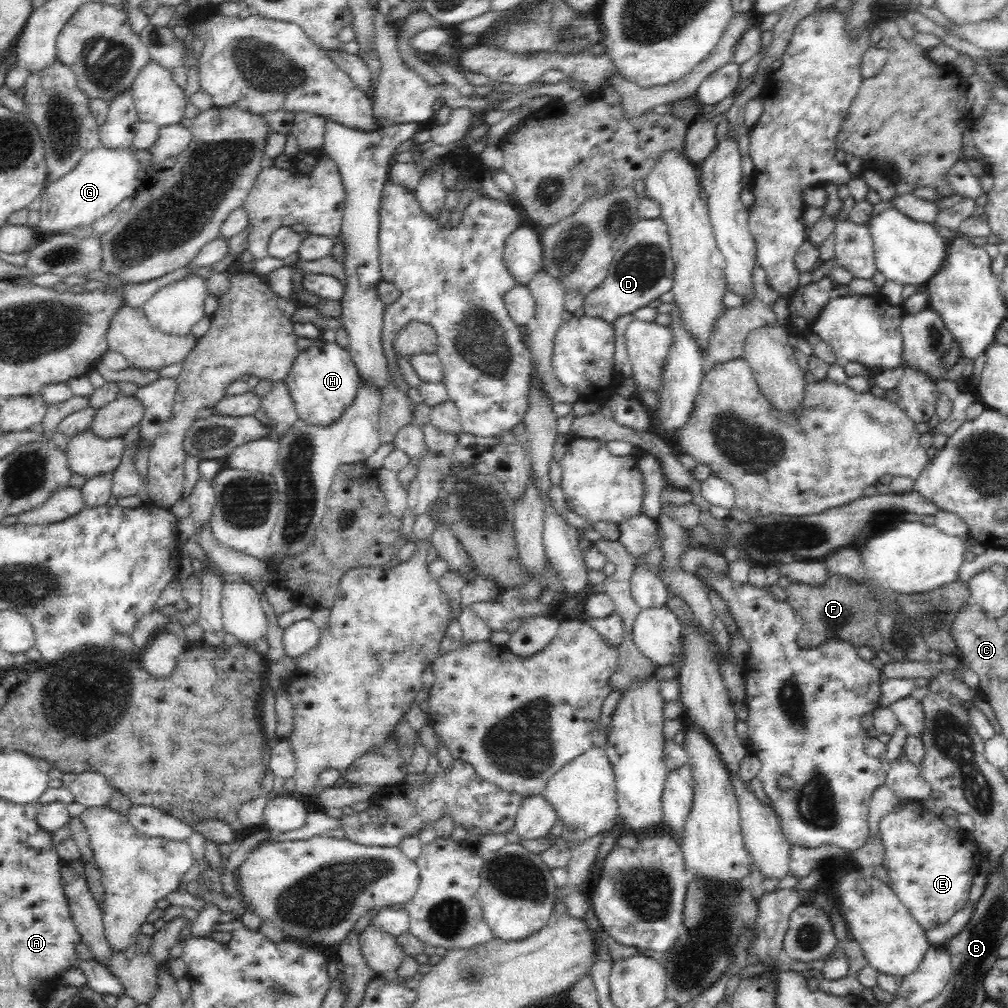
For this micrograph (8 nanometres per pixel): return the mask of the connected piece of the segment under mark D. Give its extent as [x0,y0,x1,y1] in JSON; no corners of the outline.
[583,218,675,325]

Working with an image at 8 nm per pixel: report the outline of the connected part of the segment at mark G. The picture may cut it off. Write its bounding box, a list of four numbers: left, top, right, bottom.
[35,145,140,234]

